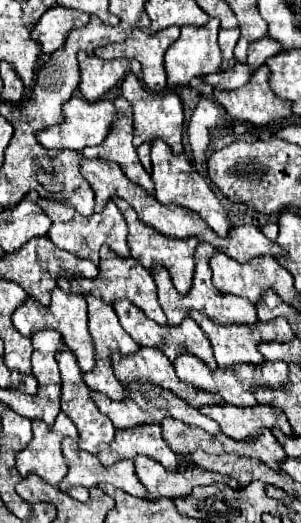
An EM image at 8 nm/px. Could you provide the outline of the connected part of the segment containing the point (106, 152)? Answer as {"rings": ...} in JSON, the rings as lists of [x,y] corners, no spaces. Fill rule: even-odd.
{"rings":[[[118,97],[114,101],[114,107],[116,107],[118,119],[114,121],[108,137],[98,147],[86,147],[82,151],[82,155],[86,159],[110,159],[110,161],[118,163],[120,169],[124,171],[124,175],[132,183],[140,185],[142,189],[146,189],[154,197],[154,183],[152,183],[150,175],[144,171],[144,167],[140,165],[136,149],[132,145],[132,137],[134,137],[132,107],[128,105],[128,101],[124,97]]]}

